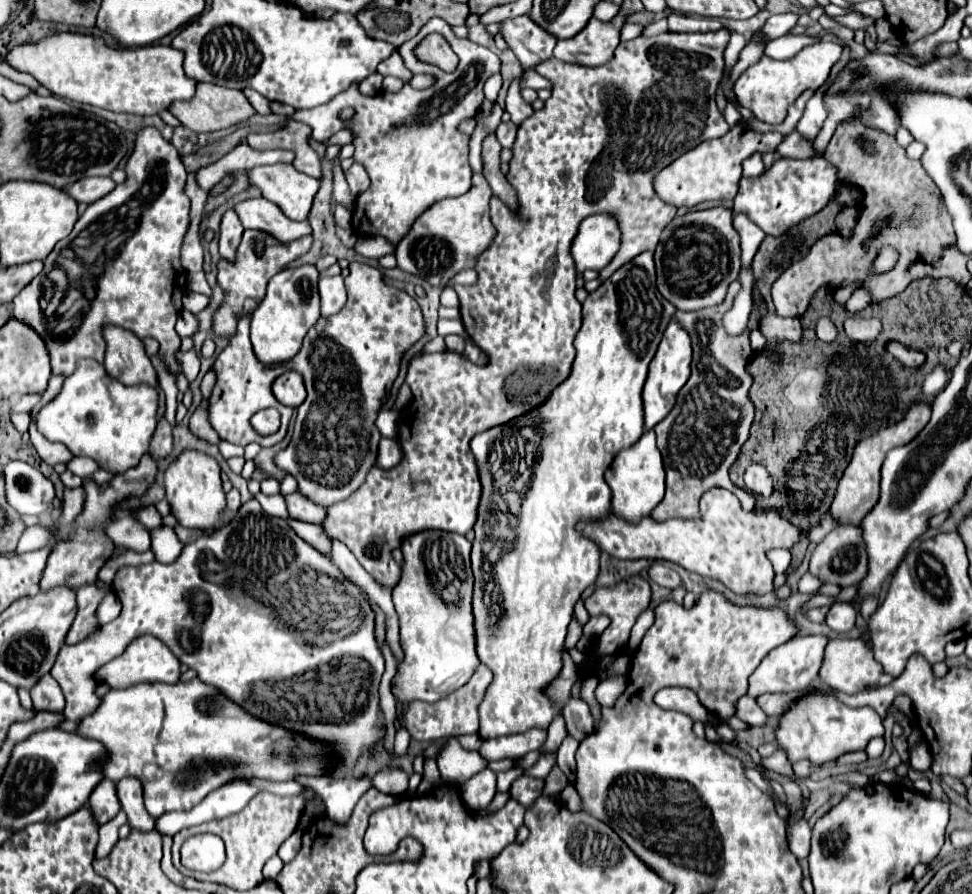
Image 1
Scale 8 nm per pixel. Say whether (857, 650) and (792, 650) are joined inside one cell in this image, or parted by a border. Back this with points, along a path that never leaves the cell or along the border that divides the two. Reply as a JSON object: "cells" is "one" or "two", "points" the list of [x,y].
{"cells":"two","points":[[818,680],[819,669],[821,663],[823,662],[824,650],[827,646],[828,640]]}

